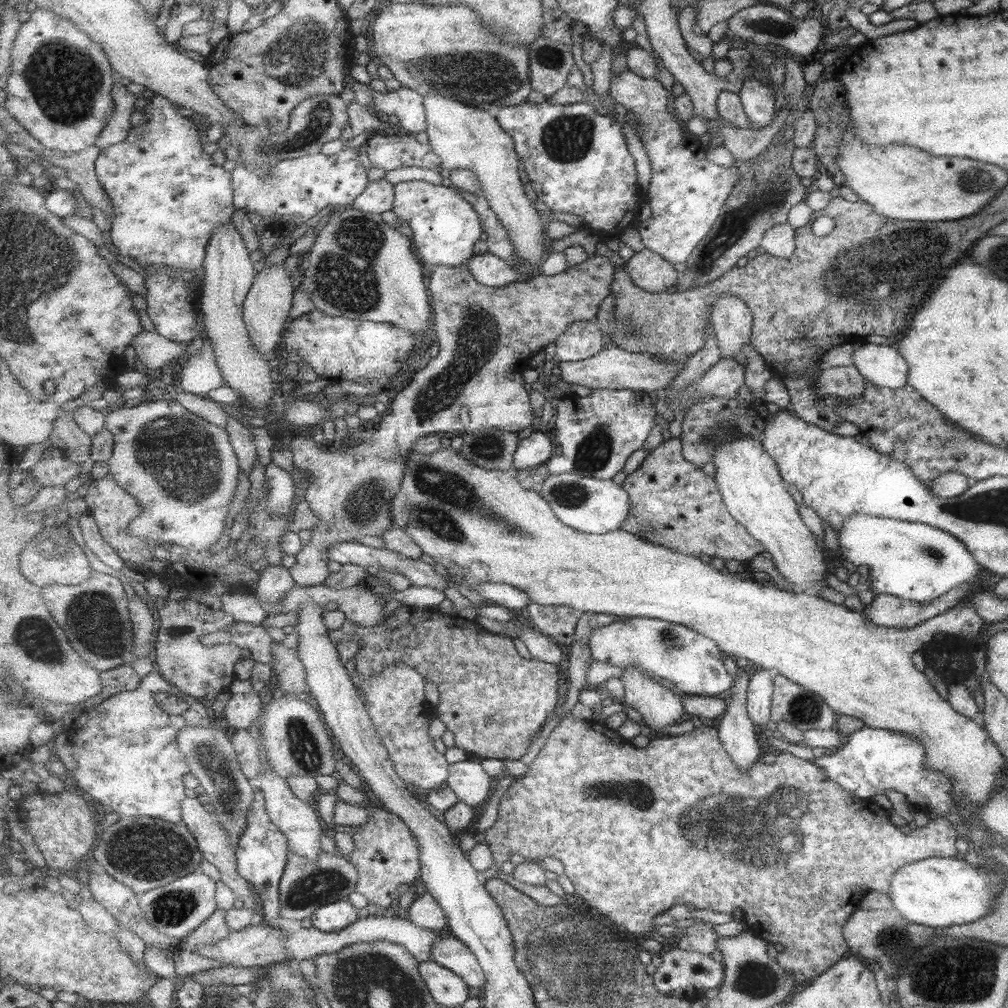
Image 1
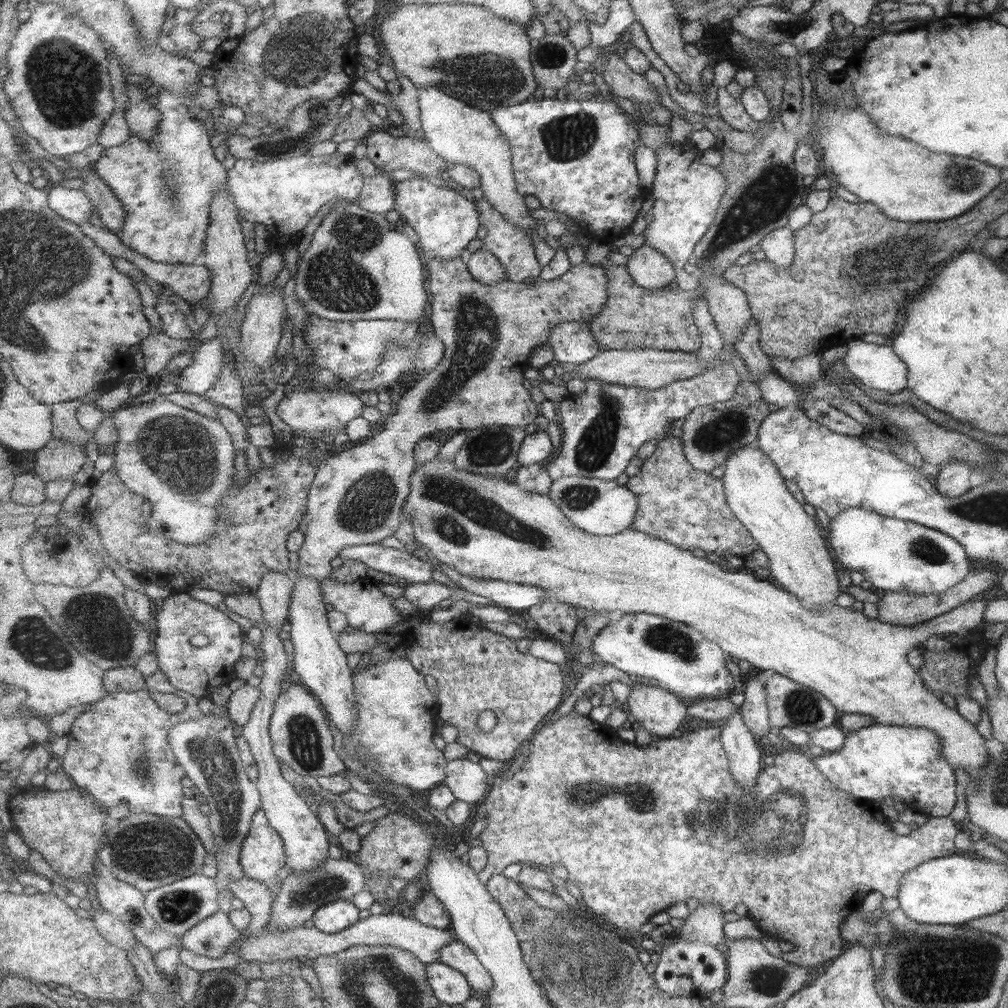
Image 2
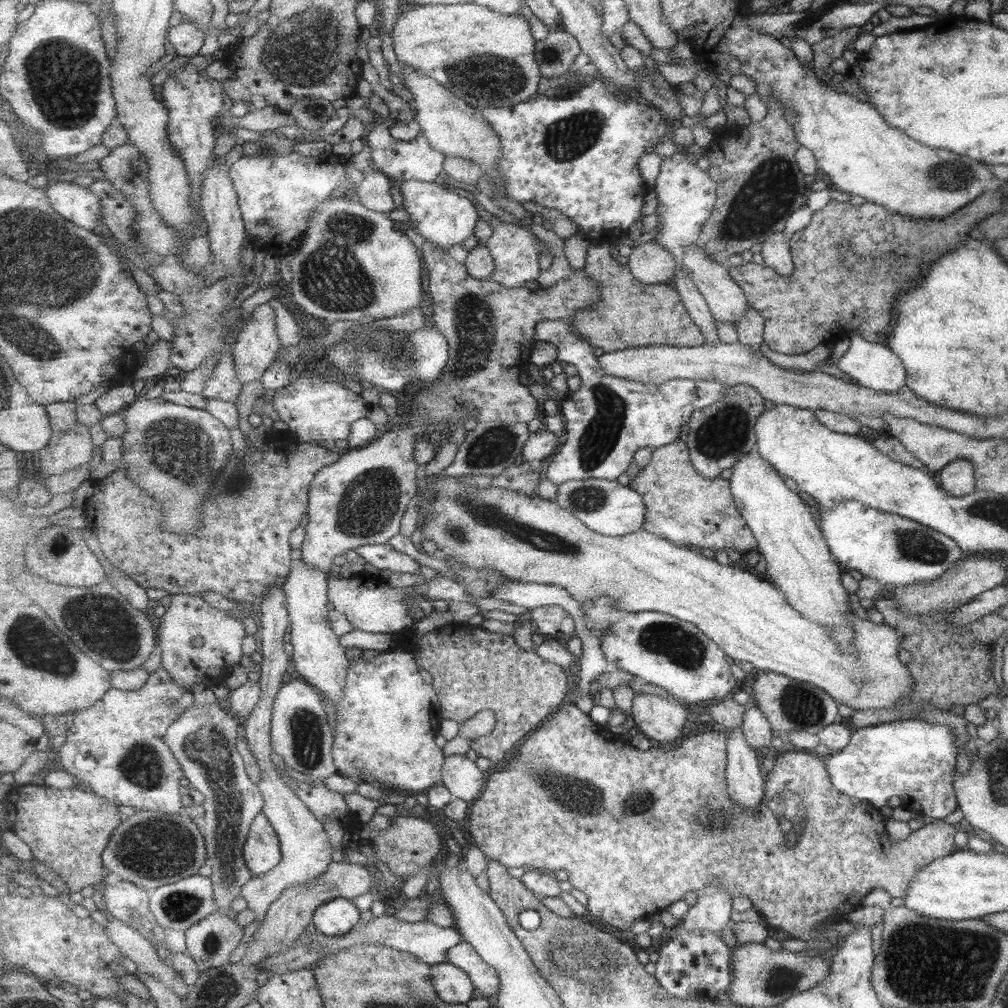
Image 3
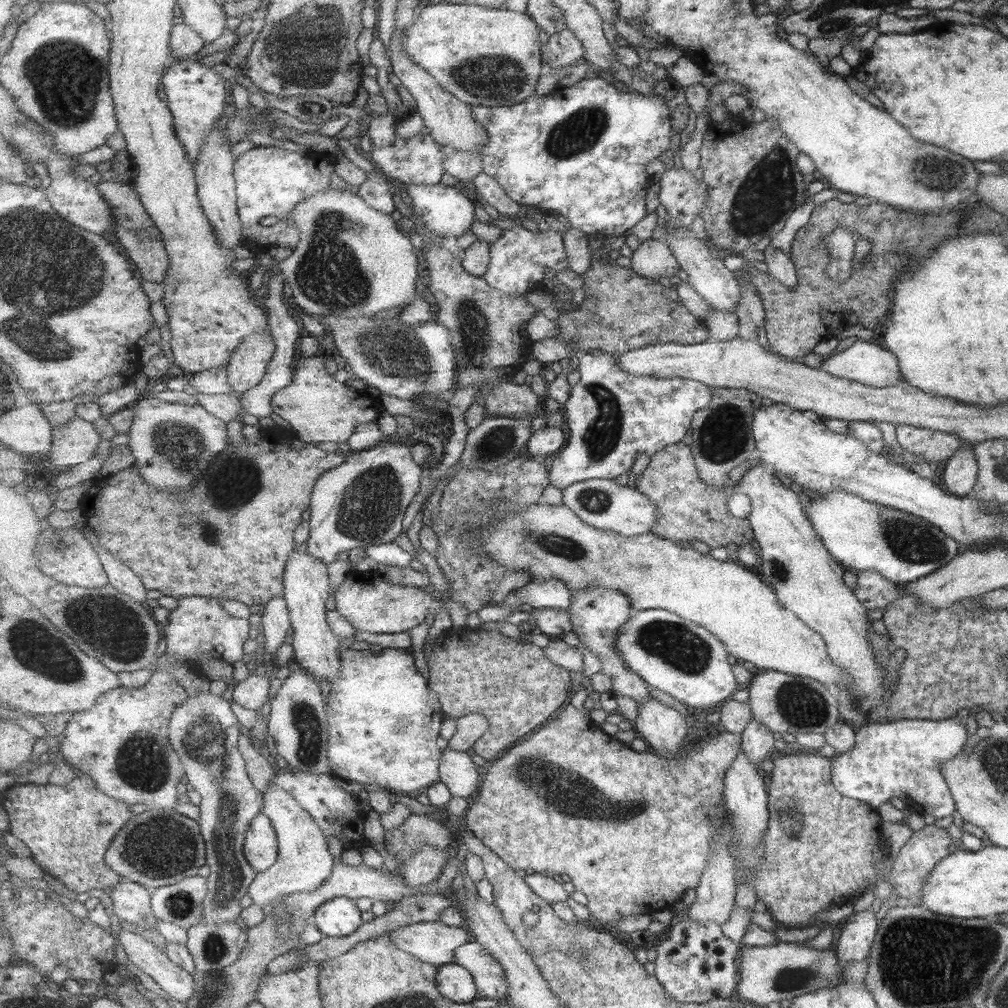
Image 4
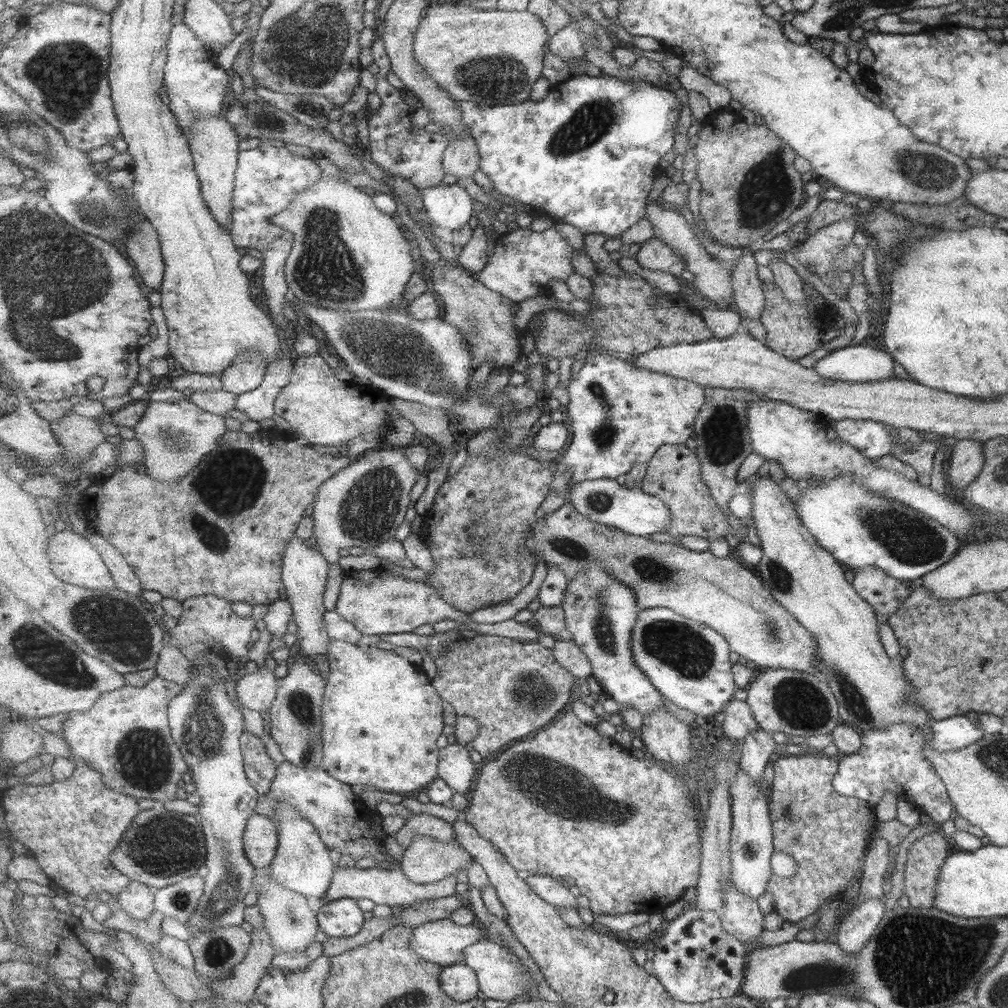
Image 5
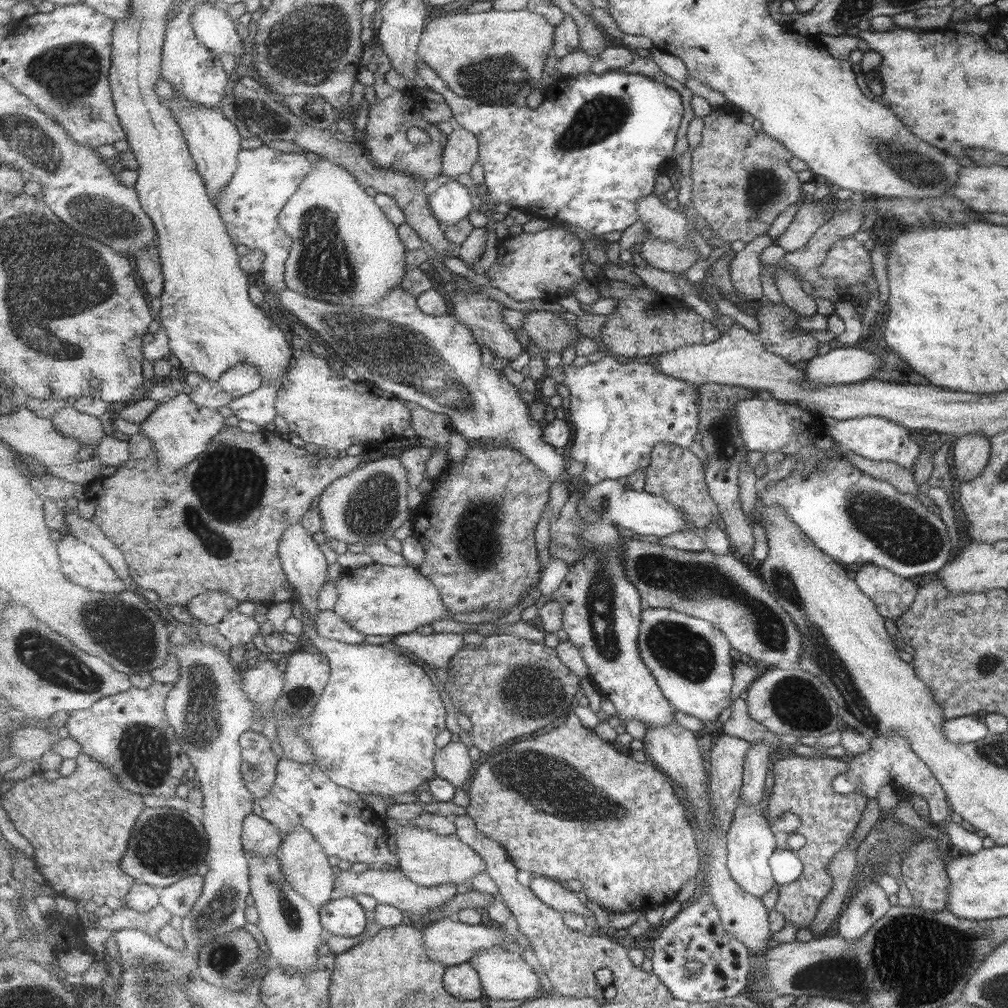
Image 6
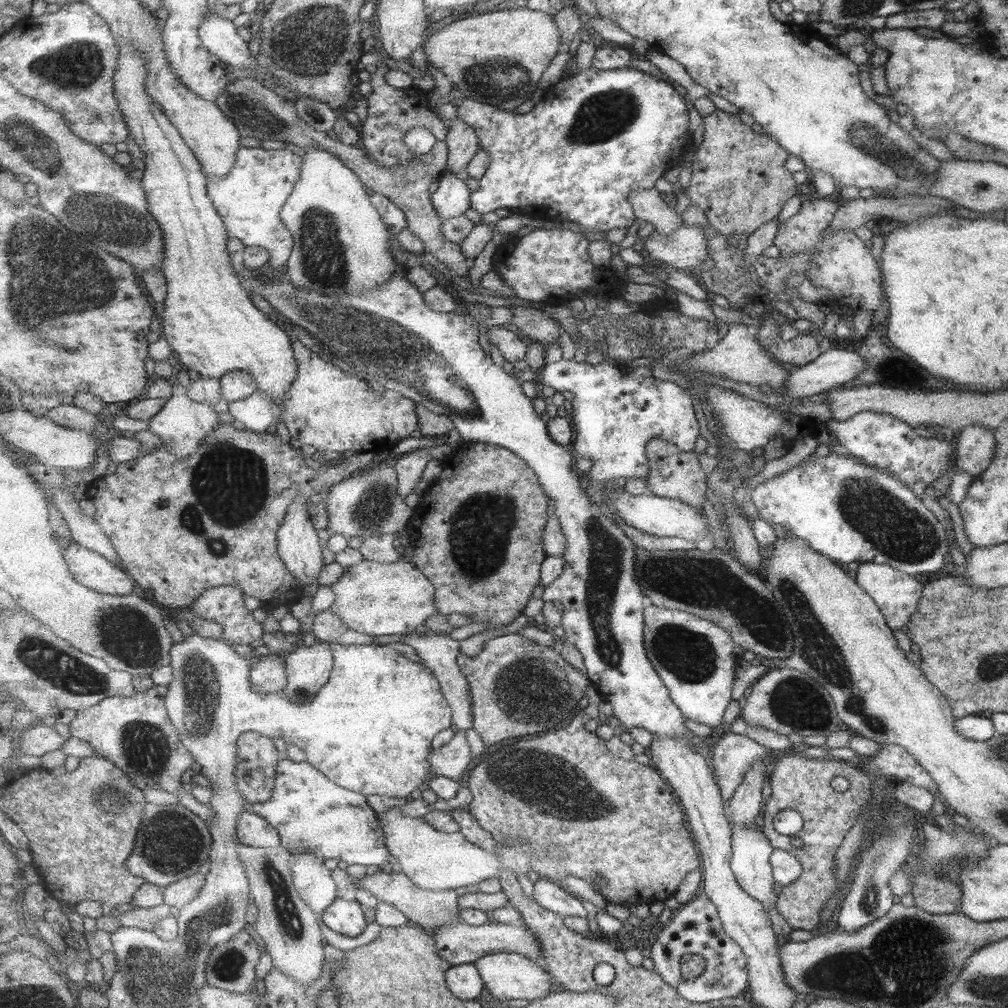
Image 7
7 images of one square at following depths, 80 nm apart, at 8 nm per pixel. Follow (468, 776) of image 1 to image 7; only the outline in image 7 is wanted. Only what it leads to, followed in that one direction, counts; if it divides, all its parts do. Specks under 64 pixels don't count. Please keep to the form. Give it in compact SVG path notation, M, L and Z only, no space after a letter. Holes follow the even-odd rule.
M459 730L446 745L434 750L430 761L434 775L464 783L471 764L467 732Z

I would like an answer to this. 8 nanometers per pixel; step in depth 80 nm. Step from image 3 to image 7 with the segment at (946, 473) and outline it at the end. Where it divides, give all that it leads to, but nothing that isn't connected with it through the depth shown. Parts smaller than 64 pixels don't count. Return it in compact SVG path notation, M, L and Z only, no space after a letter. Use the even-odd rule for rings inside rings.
M970 424L957 432L954 444L955 472L977 477L994 457L995 439L992 432L977 424Z

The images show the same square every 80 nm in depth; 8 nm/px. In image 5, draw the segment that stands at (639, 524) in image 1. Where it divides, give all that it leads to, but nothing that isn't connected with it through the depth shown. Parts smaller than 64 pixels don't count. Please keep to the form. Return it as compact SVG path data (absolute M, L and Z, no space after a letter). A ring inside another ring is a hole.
M685 444L662 447L648 462L648 473L639 487L668 505L672 521L668 524L666 532L671 537L700 536L715 542L718 538L736 534L724 509L713 498L710 488L705 484L700 457Z

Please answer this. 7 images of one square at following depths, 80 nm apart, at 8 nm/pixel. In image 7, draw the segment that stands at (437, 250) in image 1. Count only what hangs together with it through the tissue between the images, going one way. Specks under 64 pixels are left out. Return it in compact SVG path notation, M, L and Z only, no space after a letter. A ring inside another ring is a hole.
M446 172L432 194L432 203L444 220L457 218L472 207L472 192L455 173Z

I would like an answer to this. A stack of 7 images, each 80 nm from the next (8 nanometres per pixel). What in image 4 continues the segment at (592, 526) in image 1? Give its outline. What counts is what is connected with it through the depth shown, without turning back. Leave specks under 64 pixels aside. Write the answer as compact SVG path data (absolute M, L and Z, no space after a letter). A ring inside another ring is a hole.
M591 479L562 489L563 505L573 509L587 524L602 530L612 530L623 536L651 533L658 519L657 505L636 487L617 484L615 480Z

